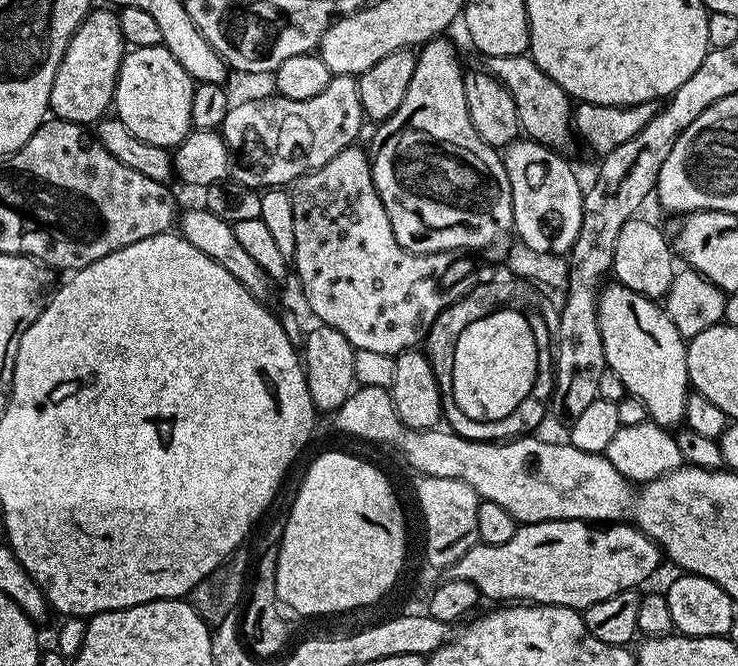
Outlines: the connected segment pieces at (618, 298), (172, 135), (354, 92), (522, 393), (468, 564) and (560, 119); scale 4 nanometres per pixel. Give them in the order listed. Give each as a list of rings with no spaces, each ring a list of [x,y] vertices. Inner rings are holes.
[[[619,282],[610,284],[599,293],[596,302],[596,317],[602,334],[602,350],[608,363],[607,371],[618,374],[618,378],[622,378],[625,393],[638,398],[642,406],[646,406],[651,423],[669,430],[675,429],[684,424],[686,398],[690,391],[686,340],[680,336],[677,326],[657,301]]]
[[[163,44],[149,48],[132,48],[125,51],[116,79],[115,119],[122,121],[130,134],[142,142],[162,146],[169,150],[180,147],[193,131],[190,102],[194,81],[178,66],[178,58],[170,54]]]
[[[333,76],[326,90],[322,90],[322,94],[314,94],[314,98],[291,100],[279,94],[271,95],[264,96],[261,100],[233,103],[222,125],[224,144],[228,147],[228,155],[232,159],[231,179],[257,190],[291,185],[307,172],[326,166],[326,162],[330,162],[334,154],[351,148],[357,143],[356,135],[359,134],[360,127],[366,124],[358,94],[358,80],[354,76]]]
[[[502,307],[466,326],[454,350],[454,398],[462,414],[475,420],[496,420],[510,414],[534,386],[538,350],[531,322],[523,311]]]
[[[547,520],[537,524],[520,524],[514,538],[510,538],[510,542],[502,542],[502,546],[477,542],[452,564],[450,576],[453,580],[473,584],[485,601],[553,604],[583,610],[594,606],[594,602],[602,602],[602,598],[614,598],[614,594],[622,590],[639,589],[639,584],[646,583],[655,574],[660,560],[662,553],[656,543],[627,522],[597,526],[586,520]]]
[[[531,55],[489,56],[486,60],[487,71],[501,80],[518,106],[518,118],[523,135],[530,140],[537,140],[553,150],[564,150],[574,132],[570,127],[570,97],[554,78],[550,78],[533,61]],[[569,104],[569,108],[568,108]]]

